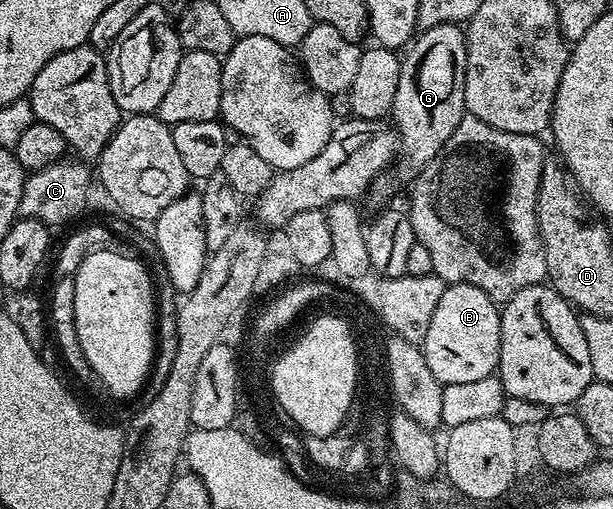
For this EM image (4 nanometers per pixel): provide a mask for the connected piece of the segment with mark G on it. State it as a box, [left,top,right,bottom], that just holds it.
[367,23,466,209]

